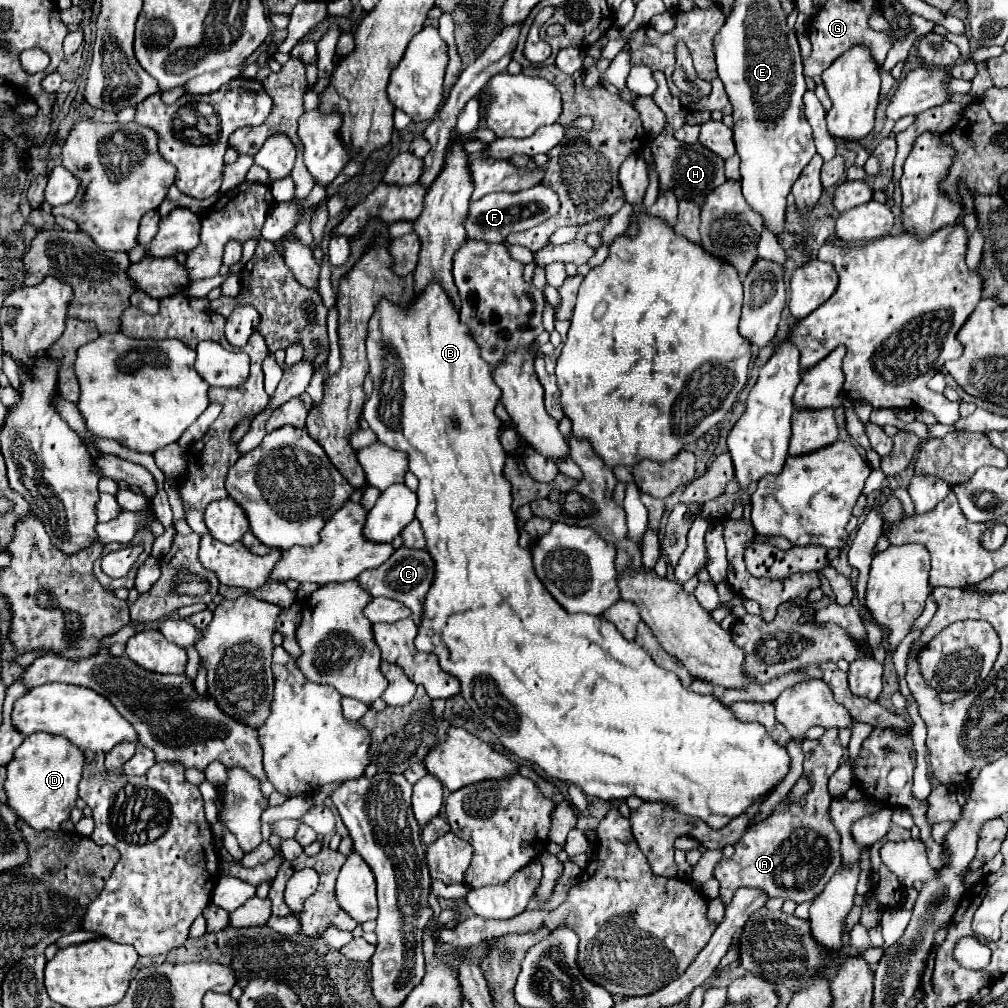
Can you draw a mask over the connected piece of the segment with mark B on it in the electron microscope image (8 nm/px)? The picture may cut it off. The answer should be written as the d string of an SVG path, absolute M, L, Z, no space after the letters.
M429 283L429 287L421 291L421 295L415 295L415 299L411 299L405 305L393 303L383 297L375 307L373 317L369 319L365 343L367 343L367 359L369 359L369 377L373 379L373 395L363 405L363 417L367 419L371 431L377 435L379 443L407 453L409 471L419 479L419 487L417 487L419 505L417 505L415 517L423 527L425 539L427 539L427 551L435 561L435 577L423 603L423 615L415 637L415 649L425 653L435 651L435 655L439 657L441 669L445 669L449 675L459 679L463 699L469 703L473 713L477 713L481 721L497 735L503 747L507 747L511 753L515 753L521 759L537 763L547 775L561 781L575 783L589 797L613 801L613 799L627 799L629 795L637 795L645 801L669 801L681 813L701 819L709 823L709 827L713 829L725 827L733 817L745 813L745 809L757 797L775 789L789 771L789 753L767 735L763 725L737 721L729 711L729 707L721 705L719 699L709 695L697 695L691 689L685 689L671 671L661 669L651 659L651 655L647 655L637 643L629 643L617 631L617 627L613 627L613 623L609 623L607 619L585 615L585 613L575 613L575 615L567 613L537 579L531 563L531 553L517 545L519 531L515 523L515 513L511 509L511 485L503 477L503 463L507 453L499 443L501 421L495 415L495 405L501 397L501 389L495 385L491 377L491 367L481 359L481 351L477 351L477 343L473 343L473 335L469 335L469 327L461 323L459 311L453 307L453 301L449 299L449 295L445 295L445 289L439 283Z

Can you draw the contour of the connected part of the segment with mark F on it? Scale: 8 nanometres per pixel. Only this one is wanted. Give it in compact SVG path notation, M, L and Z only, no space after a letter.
M535 185L535 187L519 191L519 193L489 193L483 199L471 203L465 229L467 229L467 237L503 243L509 233L527 231L527 229L551 219L553 215L557 215L557 211L559 211L559 197L547 185Z

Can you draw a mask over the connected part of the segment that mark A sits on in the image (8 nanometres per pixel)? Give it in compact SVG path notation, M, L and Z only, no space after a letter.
M827 729L821 739L803 741L803 773L809 781L809 791L797 803L789 803L789 797L785 795L767 819L745 831L735 845L735 855L717 863L715 879L721 885L719 895L725 905L729 905L739 887L761 887L769 897L793 899L797 903L811 901L835 875L841 865L841 851L839 833L827 817L831 803L827 781L837 771L843 757L843 747L837 739L837 729Z

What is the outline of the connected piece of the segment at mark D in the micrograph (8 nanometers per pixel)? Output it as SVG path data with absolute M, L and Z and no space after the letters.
M33 733L25 737L7 767L5 793L9 807L35 831L57 831L77 805L83 767L85 757L77 747L73 747L73 743L69 743L69 739L49 733Z

